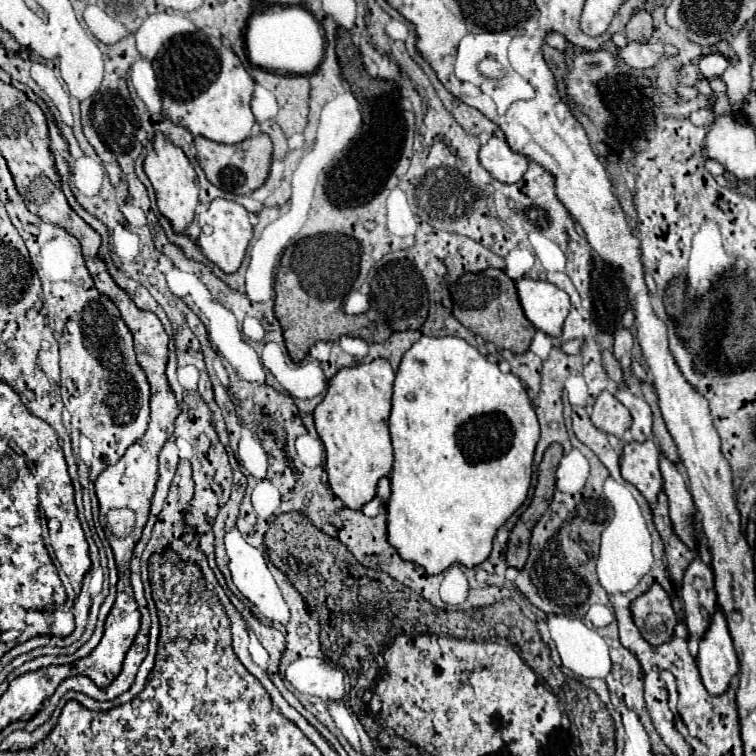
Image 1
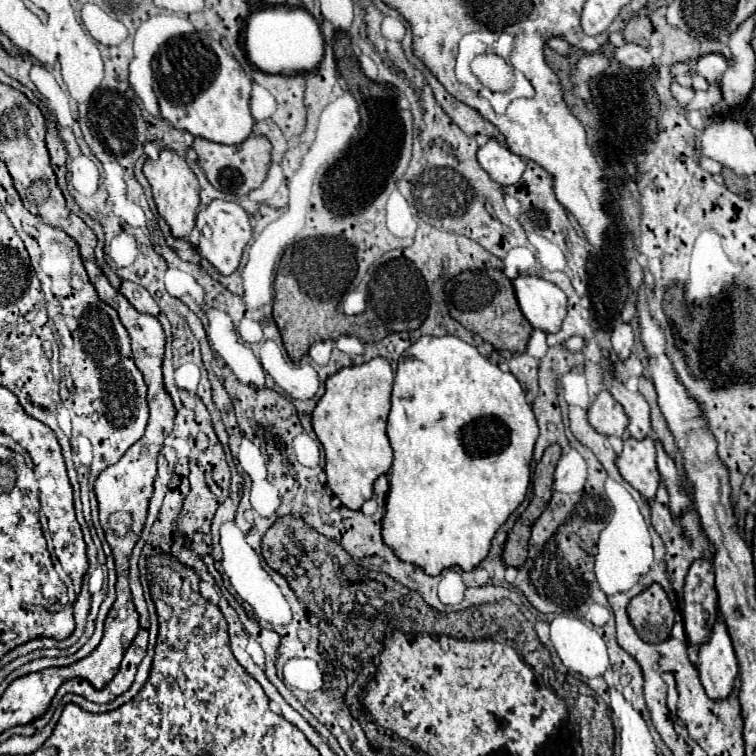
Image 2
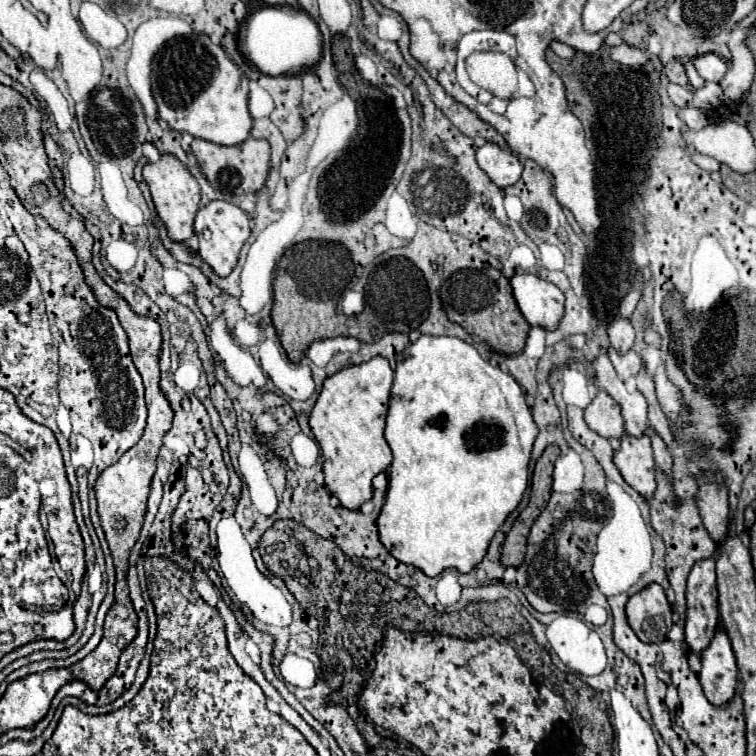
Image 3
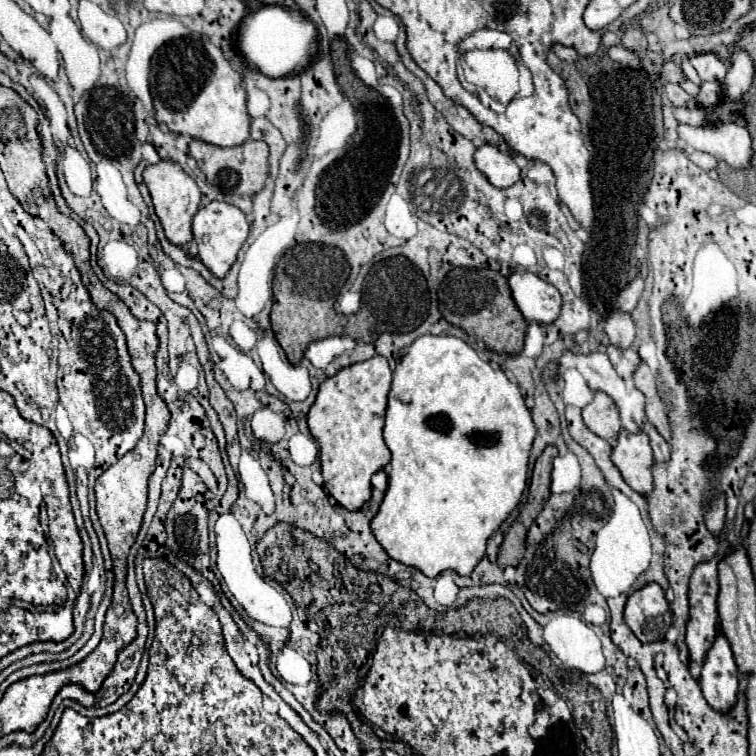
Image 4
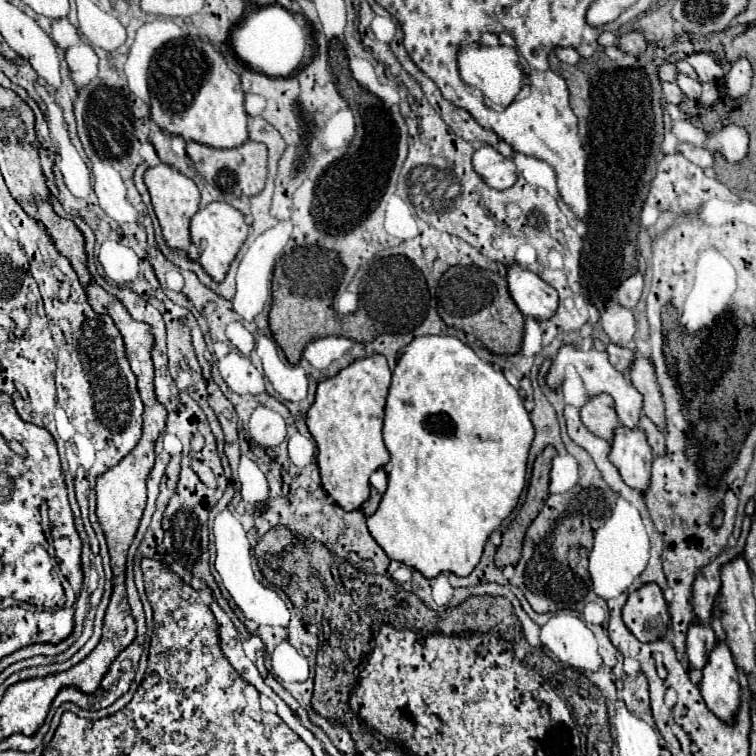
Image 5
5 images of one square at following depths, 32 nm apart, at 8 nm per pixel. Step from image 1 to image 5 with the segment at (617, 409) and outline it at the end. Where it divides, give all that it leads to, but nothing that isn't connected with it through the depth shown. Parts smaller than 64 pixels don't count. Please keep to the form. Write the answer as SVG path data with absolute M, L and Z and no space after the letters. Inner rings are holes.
M608 394L594 396L586 406L582 406L580 418L592 434L596 434L608 442L612 442L614 430L620 426L620 420L614 410L614 400Z

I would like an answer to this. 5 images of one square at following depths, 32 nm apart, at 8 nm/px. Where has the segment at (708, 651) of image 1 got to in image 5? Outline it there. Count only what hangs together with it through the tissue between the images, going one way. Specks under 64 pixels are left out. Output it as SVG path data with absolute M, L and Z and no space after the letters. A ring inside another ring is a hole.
M716 642L714 650L708 656L706 666L702 668L700 680L702 696L708 708L724 722L732 722L740 706L740 686L738 670L732 658L730 648L724 642Z

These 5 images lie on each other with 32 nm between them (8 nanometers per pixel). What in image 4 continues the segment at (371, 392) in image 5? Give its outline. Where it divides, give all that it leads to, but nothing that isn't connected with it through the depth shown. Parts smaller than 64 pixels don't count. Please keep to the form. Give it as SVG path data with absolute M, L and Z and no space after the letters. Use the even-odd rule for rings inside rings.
M374 356L326 378L308 412L310 432L320 446L324 488L346 510L360 510L362 504L370 500L370 478L390 462L390 450L382 438L390 384L392 370L388 360L384 356Z

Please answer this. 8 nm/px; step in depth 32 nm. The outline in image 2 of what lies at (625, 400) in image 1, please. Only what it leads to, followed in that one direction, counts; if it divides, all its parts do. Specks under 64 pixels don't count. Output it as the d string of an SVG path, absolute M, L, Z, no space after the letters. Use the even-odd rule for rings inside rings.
M602 360L602 370L606 374L606 380L612 380L612 388L610 394L624 406L630 424L628 424L628 434L636 440L644 440L648 438L652 426L650 426L650 406L644 400L642 394L632 394L622 382L612 378L612 372L608 370L608 362Z

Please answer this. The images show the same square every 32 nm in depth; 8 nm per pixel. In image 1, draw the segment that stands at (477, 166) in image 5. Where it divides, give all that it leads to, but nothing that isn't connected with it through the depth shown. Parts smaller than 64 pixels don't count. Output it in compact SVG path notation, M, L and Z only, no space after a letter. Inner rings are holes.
M492 136L480 148L480 162L496 180L508 184L518 182L528 170L528 158L514 152L506 140L500 140L496 136Z

